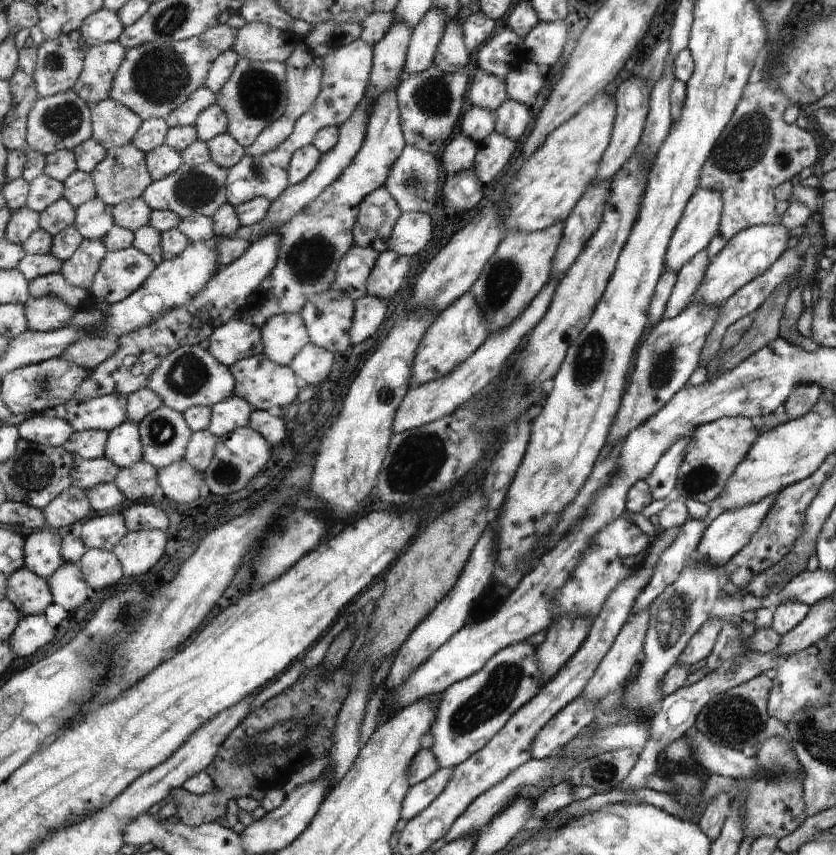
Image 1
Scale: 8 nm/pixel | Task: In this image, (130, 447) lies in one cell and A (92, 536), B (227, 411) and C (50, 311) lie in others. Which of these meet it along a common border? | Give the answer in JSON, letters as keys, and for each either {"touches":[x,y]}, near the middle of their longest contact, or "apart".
{"A":"apart","B":"apart","C":"apart"}

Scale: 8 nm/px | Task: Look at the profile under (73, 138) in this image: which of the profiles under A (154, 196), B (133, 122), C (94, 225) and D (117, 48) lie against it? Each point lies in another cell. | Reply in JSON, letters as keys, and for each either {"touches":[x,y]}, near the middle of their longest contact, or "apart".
{"A":"apart","B":{"touches":[91,122]},"C":"apart","D":{"touches":[82,97]}}

